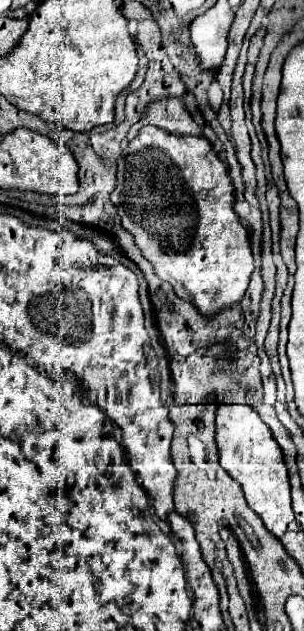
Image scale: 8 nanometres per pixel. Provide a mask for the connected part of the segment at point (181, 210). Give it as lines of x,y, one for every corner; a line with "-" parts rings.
145,126
119,156
117,186
111,194
111,202
121,216
123,228
133,234
135,244
153,264
157,276
169,282
179,298
199,308
203,316
213,316
245,296
253,272
249,232
233,210
235,198
227,166
219,160
207,138
177,138
161,128

